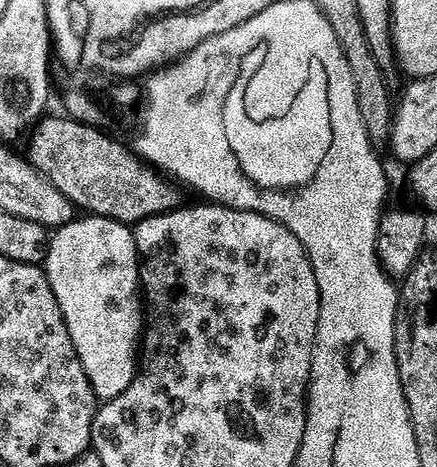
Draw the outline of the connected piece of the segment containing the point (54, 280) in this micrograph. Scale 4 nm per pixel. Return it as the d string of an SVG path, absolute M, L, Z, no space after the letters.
M75 218L74 222L53 232L44 270L96 397L100 401L120 397L140 370L140 344L144 339L144 299L140 294L140 260L135 232L127 224L111 219Z

